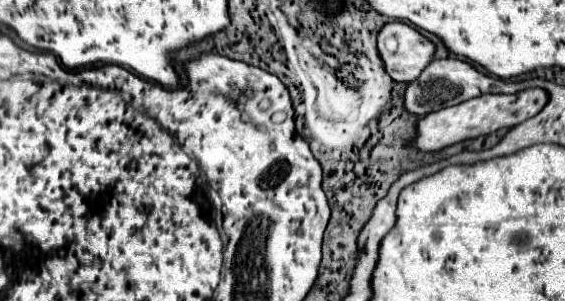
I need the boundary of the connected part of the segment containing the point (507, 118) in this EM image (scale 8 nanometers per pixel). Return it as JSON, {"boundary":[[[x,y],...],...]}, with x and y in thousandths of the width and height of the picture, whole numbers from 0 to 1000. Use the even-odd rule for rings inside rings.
{"boundary":[[[935,292],[935,299],[913,306],[913,312],[857,312],[857,319],[835,326],[835,332],[825,332],[811,352],[775,365],[775,372],[765,372],[754,392],[747,392],[740,405],[740,458],[736,458],[733,485],[750,505],[772,505],[796,478],[807,478],[807,472],[871,445],[885,425],[906,425],[906,419],[949,385],[963,359],[966,339],[970,339],[970,306],[956,299],[956,292]]]}

